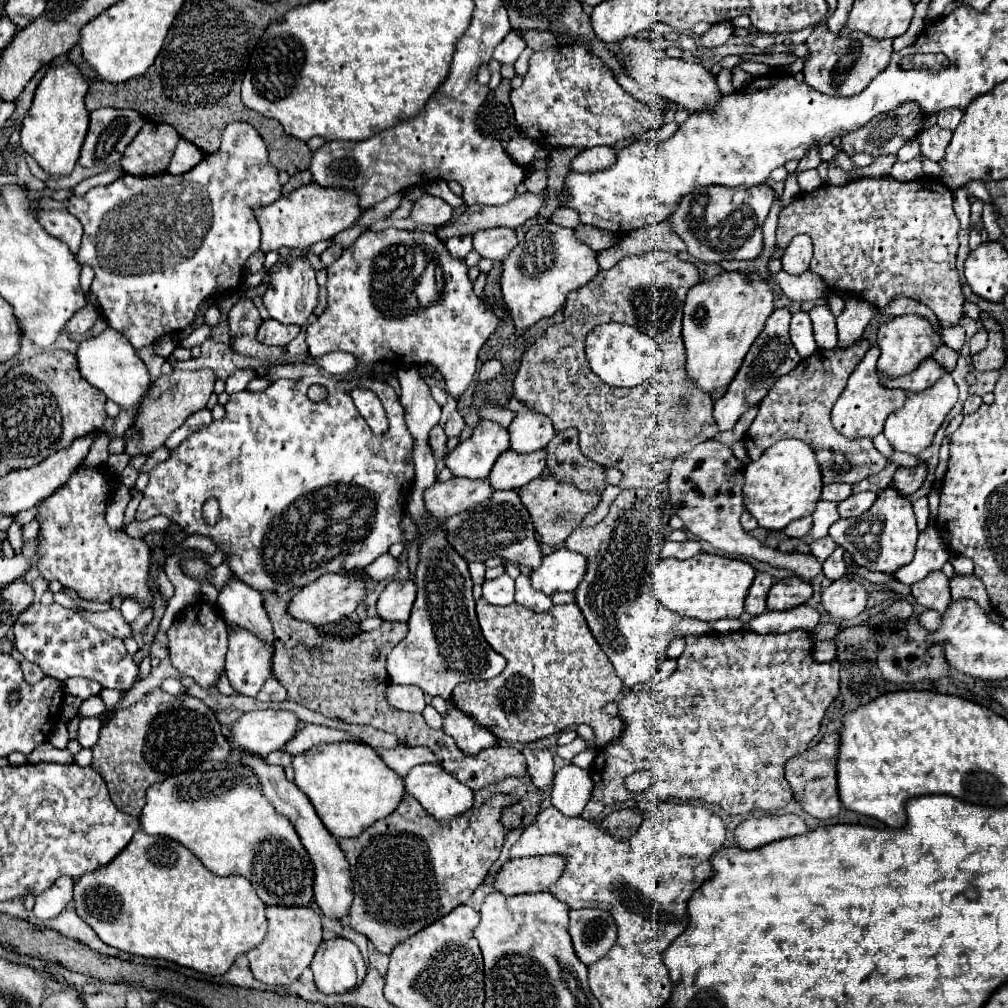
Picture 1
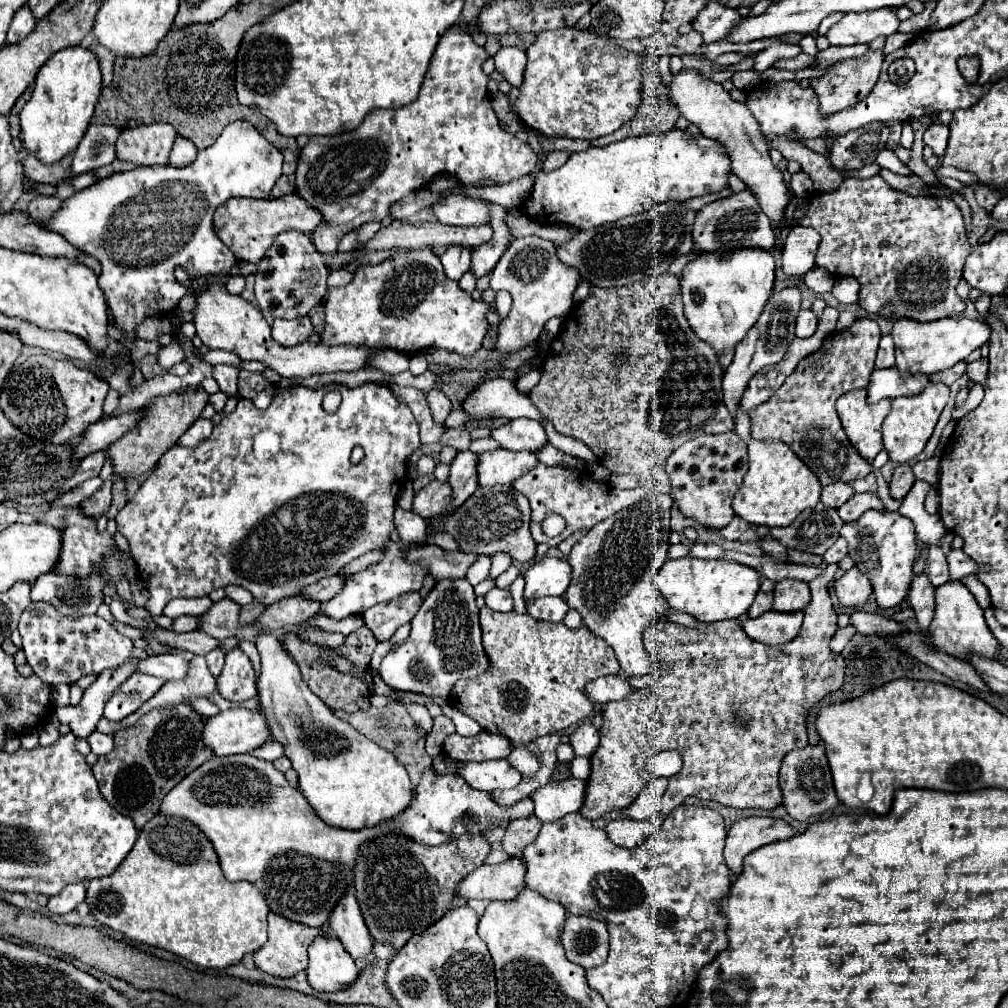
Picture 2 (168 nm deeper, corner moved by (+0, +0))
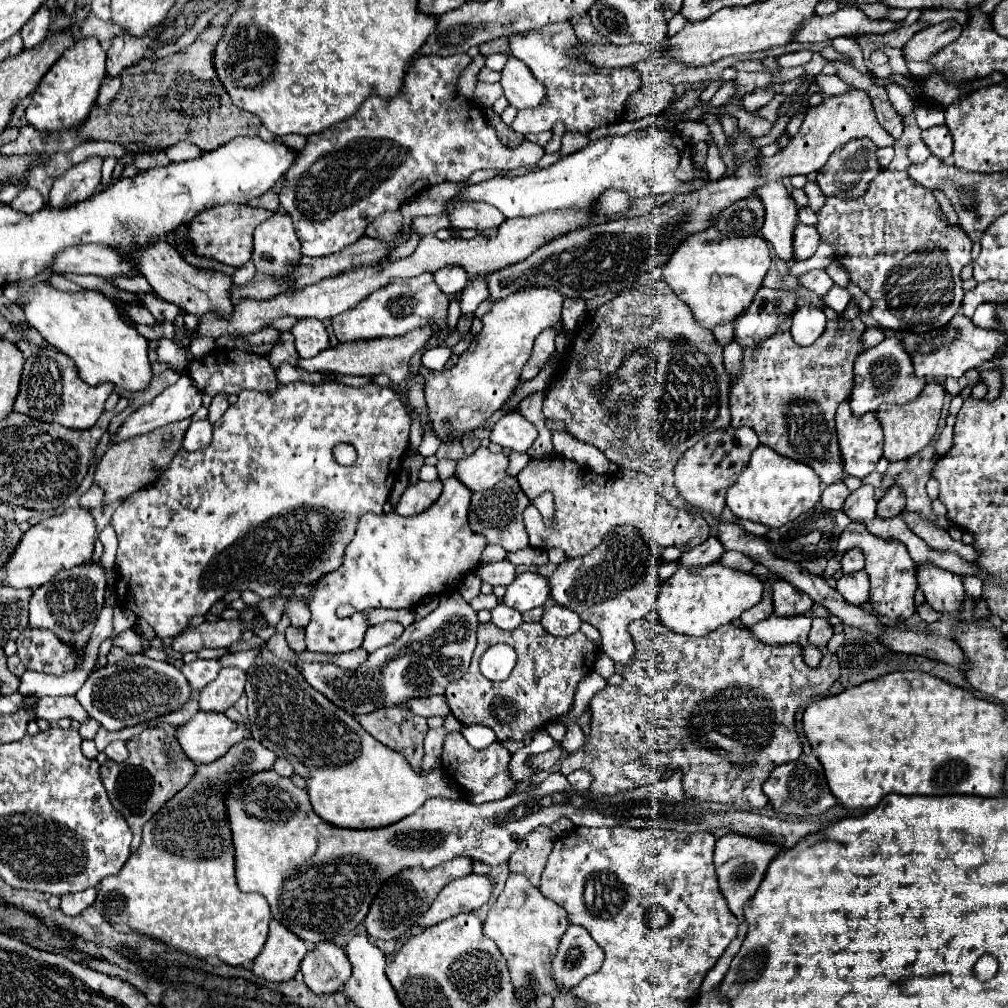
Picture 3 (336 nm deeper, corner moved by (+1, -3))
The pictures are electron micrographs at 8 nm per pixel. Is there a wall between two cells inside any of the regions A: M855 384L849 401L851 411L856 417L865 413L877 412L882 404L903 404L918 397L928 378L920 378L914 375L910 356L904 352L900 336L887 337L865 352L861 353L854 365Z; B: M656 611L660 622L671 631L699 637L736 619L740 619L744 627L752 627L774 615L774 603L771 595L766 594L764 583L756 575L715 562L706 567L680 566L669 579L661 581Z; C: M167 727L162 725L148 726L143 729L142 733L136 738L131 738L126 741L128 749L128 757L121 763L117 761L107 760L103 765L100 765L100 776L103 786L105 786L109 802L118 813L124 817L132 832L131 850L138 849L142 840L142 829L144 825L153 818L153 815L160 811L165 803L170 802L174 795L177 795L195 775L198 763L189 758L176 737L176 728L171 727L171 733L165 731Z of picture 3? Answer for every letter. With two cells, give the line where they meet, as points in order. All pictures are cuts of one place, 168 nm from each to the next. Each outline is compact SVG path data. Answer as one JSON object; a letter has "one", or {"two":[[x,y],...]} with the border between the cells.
{"A":"one","B":{"two":[[765,593],[752,606],[740,618]]},"C":"one"}

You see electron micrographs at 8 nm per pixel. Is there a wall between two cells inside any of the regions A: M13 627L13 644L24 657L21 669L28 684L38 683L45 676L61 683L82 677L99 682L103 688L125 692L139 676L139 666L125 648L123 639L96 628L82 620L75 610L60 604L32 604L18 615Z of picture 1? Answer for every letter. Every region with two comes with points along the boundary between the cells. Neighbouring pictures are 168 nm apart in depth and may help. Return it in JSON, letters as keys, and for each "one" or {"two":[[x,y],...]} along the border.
{"A":{"two":[[24,659],[35,663],[45,675]]}}

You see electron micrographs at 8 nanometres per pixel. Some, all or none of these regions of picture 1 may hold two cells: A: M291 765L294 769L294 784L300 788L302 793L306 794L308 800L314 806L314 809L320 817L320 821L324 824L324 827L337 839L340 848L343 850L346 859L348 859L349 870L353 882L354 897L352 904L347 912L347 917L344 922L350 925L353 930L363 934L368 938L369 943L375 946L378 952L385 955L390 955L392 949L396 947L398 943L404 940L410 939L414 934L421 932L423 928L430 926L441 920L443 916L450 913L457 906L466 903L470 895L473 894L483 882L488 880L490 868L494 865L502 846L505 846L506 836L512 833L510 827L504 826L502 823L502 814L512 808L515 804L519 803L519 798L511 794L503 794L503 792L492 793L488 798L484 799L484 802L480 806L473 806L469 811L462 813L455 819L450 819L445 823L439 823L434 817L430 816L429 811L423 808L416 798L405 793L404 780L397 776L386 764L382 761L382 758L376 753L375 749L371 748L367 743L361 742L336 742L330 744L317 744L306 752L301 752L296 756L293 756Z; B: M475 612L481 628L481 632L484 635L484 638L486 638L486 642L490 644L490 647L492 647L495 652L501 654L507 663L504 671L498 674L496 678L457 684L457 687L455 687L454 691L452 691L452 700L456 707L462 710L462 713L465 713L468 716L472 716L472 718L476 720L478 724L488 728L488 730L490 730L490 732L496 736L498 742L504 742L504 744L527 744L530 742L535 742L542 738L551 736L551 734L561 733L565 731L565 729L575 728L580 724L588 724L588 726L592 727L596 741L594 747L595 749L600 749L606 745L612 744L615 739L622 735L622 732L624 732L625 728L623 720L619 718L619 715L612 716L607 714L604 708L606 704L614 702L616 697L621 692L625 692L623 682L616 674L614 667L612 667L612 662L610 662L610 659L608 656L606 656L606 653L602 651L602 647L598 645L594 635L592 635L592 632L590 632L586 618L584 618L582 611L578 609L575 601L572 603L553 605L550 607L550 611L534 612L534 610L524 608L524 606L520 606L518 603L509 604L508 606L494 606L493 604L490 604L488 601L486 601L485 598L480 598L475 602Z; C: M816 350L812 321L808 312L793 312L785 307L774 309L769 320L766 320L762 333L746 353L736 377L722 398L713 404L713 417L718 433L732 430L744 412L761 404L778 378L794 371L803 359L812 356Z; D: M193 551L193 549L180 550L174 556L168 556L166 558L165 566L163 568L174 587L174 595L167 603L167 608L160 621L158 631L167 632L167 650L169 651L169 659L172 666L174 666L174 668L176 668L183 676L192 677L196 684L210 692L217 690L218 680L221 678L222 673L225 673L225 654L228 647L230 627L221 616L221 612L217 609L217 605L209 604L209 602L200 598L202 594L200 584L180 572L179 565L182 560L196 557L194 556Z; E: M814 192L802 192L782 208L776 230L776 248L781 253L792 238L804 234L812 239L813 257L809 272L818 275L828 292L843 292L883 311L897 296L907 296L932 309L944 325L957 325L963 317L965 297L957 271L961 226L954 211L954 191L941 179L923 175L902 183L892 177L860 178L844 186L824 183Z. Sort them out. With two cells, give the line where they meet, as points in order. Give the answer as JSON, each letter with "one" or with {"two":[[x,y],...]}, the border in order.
{"A":{"two":[[405,793],[398,805],[390,813],[374,821],[358,835],[339,837],[337,839]]},"B":"one","C":{"two":[[792,311],[788,324],[789,339],[802,359]]},"D":{"two":[[199,598],[183,608],[173,618],[167,631]]},"E":"one"}

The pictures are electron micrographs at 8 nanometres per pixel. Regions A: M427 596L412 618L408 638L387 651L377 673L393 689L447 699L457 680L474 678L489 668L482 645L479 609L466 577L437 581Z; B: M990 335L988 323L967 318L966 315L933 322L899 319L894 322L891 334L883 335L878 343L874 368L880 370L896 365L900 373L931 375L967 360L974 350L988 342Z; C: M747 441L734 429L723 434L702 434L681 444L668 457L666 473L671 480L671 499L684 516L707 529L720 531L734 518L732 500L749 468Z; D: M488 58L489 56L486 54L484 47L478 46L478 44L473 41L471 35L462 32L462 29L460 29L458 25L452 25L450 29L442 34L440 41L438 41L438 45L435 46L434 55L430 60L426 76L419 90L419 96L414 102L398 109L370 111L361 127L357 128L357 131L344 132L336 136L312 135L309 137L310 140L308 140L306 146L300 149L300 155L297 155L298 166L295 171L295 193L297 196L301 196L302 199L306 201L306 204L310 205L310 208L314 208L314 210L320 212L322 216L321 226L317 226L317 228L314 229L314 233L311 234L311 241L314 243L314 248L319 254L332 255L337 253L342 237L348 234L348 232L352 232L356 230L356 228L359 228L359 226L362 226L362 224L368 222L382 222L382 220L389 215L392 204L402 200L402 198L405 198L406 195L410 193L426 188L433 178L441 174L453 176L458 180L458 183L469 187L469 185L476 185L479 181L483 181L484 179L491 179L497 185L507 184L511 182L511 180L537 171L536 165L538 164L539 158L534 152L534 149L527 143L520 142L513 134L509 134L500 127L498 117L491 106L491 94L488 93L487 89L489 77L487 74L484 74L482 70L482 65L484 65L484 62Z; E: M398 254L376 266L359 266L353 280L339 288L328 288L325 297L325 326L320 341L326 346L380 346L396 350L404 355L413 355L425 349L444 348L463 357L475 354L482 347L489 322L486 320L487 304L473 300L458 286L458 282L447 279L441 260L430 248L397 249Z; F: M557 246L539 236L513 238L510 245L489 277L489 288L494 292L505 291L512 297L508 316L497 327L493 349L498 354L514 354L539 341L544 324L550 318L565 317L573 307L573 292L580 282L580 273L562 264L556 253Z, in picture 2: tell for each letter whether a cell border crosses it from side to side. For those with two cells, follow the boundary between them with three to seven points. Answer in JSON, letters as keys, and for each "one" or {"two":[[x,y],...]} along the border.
{"A":"one","B":{"two":[[891,334],[895,348],[894,362],[896,364]]},"C":"one","D":"one","E":"one","F":"one"}

